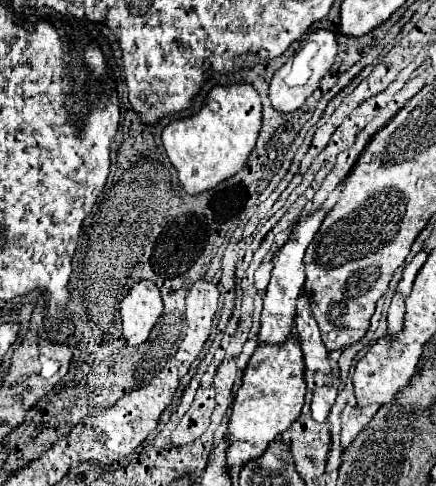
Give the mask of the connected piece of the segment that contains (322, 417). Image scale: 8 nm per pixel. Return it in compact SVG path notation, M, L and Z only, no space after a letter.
M339 374L333 376L331 384L325 384L321 388L317 388L313 392L313 402L311 402L311 412L313 412L313 420L317 422L327 422L327 416L329 416L329 410L331 406L335 404L335 398L337 398L337 388L341 384L341 378Z

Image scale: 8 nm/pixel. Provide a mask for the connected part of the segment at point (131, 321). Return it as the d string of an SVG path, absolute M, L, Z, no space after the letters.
M139 282L121 300L123 336L129 346L141 346L147 342L157 318L163 312L163 300L153 282Z

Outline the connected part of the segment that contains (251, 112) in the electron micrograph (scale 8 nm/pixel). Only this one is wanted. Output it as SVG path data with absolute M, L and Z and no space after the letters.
M251 84L215 86L211 98L219 102L219 112L201 108L201 112L191 118L171 122L161 136L179 182L191 196L219 186L223 180L243 170L261 130L261 100Z

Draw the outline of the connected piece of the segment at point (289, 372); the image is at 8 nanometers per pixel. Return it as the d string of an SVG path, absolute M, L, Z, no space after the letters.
M289 334L289 338L281 346L277 344L257 346L245 368L243 386L235 394L235 404L229 418L229 440L231 440L231 446L227 450L229 468L241 468L245 462L263 454L269 442L275 440L299 418L305 398L303 370L305 362L297 334Z

